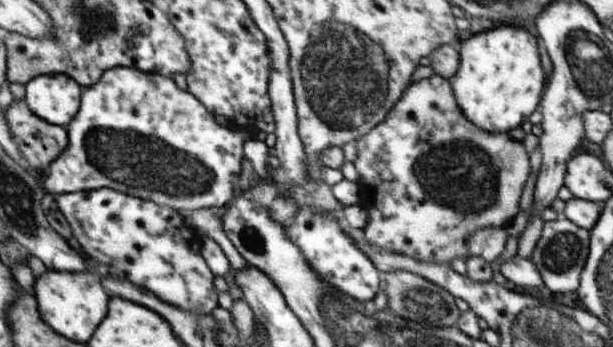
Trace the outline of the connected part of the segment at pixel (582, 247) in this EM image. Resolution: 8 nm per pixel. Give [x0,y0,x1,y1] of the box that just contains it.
[530,219,589,292]

